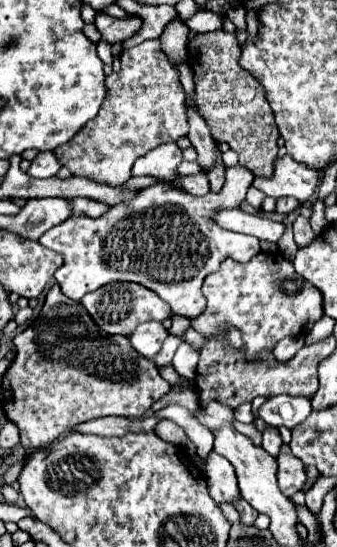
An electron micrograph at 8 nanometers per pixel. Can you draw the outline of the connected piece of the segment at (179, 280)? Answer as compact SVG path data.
M239 164L227 167L223 190L219 194L209 192L207 196L191 196L173 186L155 184L147 190L141 190L139 198L133 198L131 202L123 202L123 206L113 206L103 218L93 220L93 218L83 218L83 216L71 216L63 224L47 230L39 238L39 242L63 254L65 264L57 270L55 280L67 298L81 302L81 298L87 292L93 292L109 282L135 282L159 294L159 298L163 298L171 306L173 314L193 320L199 314L203 314L203 310L207 308L207 300L201 292L201 284L205 276L215 272L225 258L233 258L235 262L249 262L255 254L261 252L259 240L256 237L229 232L229 230L223 230L221 226L215 226L215 222L211 222L211 212L215 208L239 206L245 200L253 178L255 176Z

